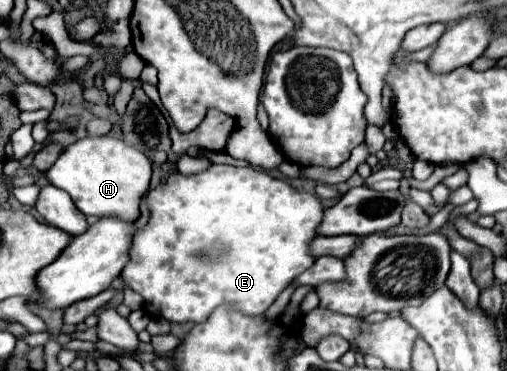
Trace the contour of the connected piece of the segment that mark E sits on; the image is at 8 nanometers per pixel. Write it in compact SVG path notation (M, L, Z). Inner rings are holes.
M213 164L209 166L209 170L203 170L201 174L171 174L167 178L165 184L159 184L157 188L149 190L145 196L145 202L149 206L149 222L137 230L135 238L133 238L133 246L131 246L131 260L127 264L127 268L123 268L123 280L129 288L133 288L135 292L139 292L145 300L145 310L147 314L151 314L153 318L165 318L169 322L205 322L211 314L211 310L215 310L221 304L237 304L241 312L245 314L263 314L273 302L275 298L301 274L305 272L309 266L313 266L315 256L311 256L311 242L317 236L317 226L321 224L323 218L323 204L315 194L309 192L299 192L297 188L293 188L287 180L279 180L269 176L263 170L257 168L237 168L237 166L225 166L225 164Z

